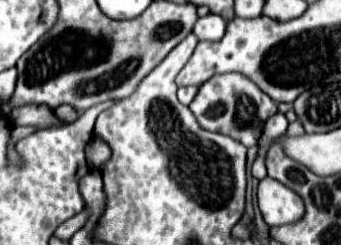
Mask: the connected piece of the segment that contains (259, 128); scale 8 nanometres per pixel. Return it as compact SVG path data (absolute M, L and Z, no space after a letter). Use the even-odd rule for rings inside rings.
M227 73L227 75L217 75L205 81L205 85L201 85L189 109L193 111L197 123L203 129L229 135L231 139L243 143L245 147L253 147L257 145L263 133L265 121L277 113L277 103L269 95L265 95L261 89L257 89L257 85L253 85L247 77L237 73Z

